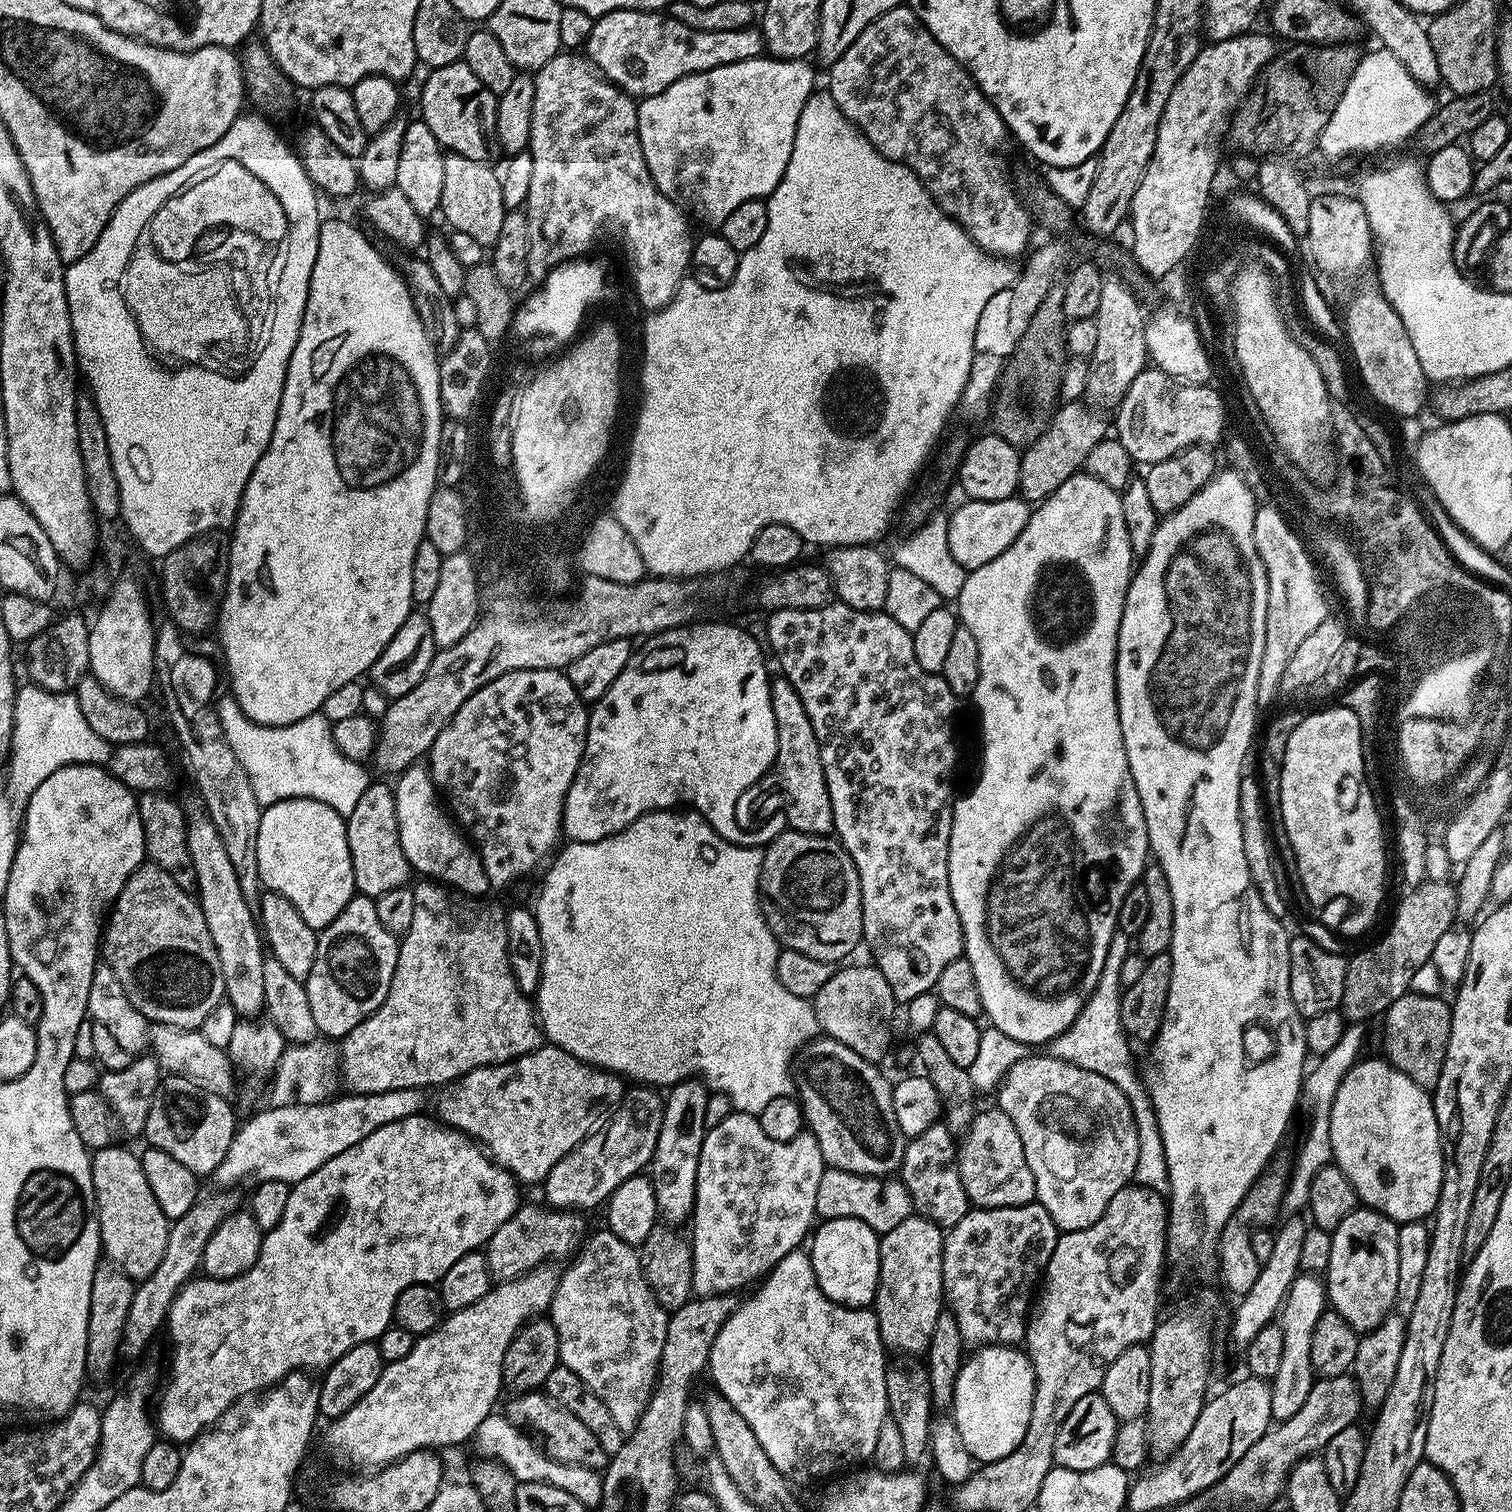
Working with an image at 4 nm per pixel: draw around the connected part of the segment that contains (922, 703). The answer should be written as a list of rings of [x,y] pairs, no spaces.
[[[833,602],[833,603],[830,603],[830,604],[827,604],[827,605],[826,605],[826,606],[822,606],[822,607],[821,607],[821,608],[815,608],[815,609],[814,609],[814,610],[806,610],[806,609],[805,609],[805,608],[778,608],[778,609],[775,609],[775,611],[773,611],[773,612],[772,612],[772,613],[771,613],[771,615],[769,615],[769,616],[772,616],[772,617],[770,617],[770,618],[769,618],[769,620],[768,620],[768,644],[769,644],[769,645],[768,645],[768,644],[767,644],[767,647],[768,647],[768,648],[769,648],[769,649],[770,649],[770,652],[771,652],[771,648],[770,648],[770,647],[772,647],[772,652],[773,652],[773,654],[774,654],[774,655],[776,655],[776,660],[777,660],[777,662],[778,662],[778,663],[780,663],[780,668],[781,668],[781,670],[782,670],[782,671],[784,671],[784,672],[781,672],[781,673],[782,673],[782,676],[783,676],[783,679],[785,679],[785,680],[788,680],[788,681],[789,681],[789,682],[790,682],[790,683],[791,683],[791,684],[792,684],[792,685],[793,685],[793,686],[794,686],[794,690],[798,690],[798,698],[802,698],[802,706],[806,706],[806,714],[810,714],[810,722],[811,722],[811,723],[812,723],[812,725],[813,725],[813,726],[814,726],[814,734],[815,734],[815,735],[816,735],[816,737],[817,737],[817,738],[818,738],[818,742],[819,742],[819,743],[820,743],[820,753],[821,753],[821,754],[822,754],[822,766],[823,766],[823,767],[824,767],[824,777],[825,777],[825,778],[826,778],[826,786],[827,786],[827,787],[828,787],[828,793],[829,793],[829,794],[830,794],[830,806],[831,806],[831,807],[832,807],[832,809],[833,809],[833,810],[834,810],[834,836],[835,836],[835,839],[837,839],[837,840],[839,840],[839,842],[840,842],[840,845],[842,845],[842,847],[844,847],[844,848],[845,848],[845,849],[846,849],[846,851],[848,851],[848,853],[849,853],[849,854],[850,854],[850,858],[851,858],[851,859],[852,859],[852,861],[853,861],[853,862],[854,862],[854,866],[855,866],[855,867],[856,867],[856,869],[857,869],[857,870],[858,870],[858,878],[859,878],[859,879],[860,879],[860,893],[861,893],[861,894],[862,894],[862,930],[863,930],[863,931],[864,931],[864,939],[863,939],[863,943],[864,943],[864,944],[865,944],[865,945],[866,945],[866,948],[867,948],[867,944],[868,944],[868,948],[869,948],[869,950],[870,950],[870,951],[872,951],[872,957],[870,957],[870,960],[871,960],[871,963],[872,963],[872,964],[873,964],[873,965],[874,965],[874,967],[875,967],[875,968],[877,968],[877,970],[878,970],[878,971],[880,971],[880,972],[881,972],[881,974],[882,974],[882,975],[883,975],[883,976],[884,976],[884,977],[885,977],[885,978],[886,978],[886,982],[890,982],[890,990],[891,990],[891,991],[892,991],[892,993],[893,993],[893,994],[894,994],[894,998],[895,998],[895,999],[896,999],[896,1000],[897,1000],[897,1001],[898,1001],[898,1002],[907,1002],[907,1001],[909,1001],[909,1000],[912,1000],[912,999],[914,999],[914,998],[917,998],[917,997],[918,997],[918,996],[919,996],[919,995],[920,995],[920,994],[926,994],[926,993],[927,993],[927,992],[931,992],[931,991],[933,991],[933,989],[935,989],[935,986],[936,986],[936,983],[937,983],[937,982],[938,982],[938,978],[942,978],[942,970],[946,970],[946,966],[950,966],[950,962],[954,962],[954,961],[955,961],[955,960],[959,960],[959,959],[961,959],[961,957],[963,957],[963,954],[964,954],[964,935],[963,935],[963,934],[962,934],[962,922],[961,922],[961,921],[960,921],[960,919],[959,919],[959,918],[958,918],[958,910],[954,910],[954,898],[953,898],[953,897],[952,897],[952,891],[951,891],[951,890],[950,890],[950,878],[949,878],[949,877],[948,877],[948,855],[949,855],[949,854],[950,854],[950,830],[951,830],[951,829],[952,829],[952,805],[953,805],[953,800],[954,800],[954,795],[953,795],[953,796],[952,796],[952,771],[954,771],[954,770],[955,770],[955,768],[956,768],[956,704],[958,704],[958,697],[957,697],[957,696],[956,696],[956,695],[954,695],[954,694],[953,694],[953,692],[952,692],[952,691],[951,691],[951,690],[950,690],[950,686],[949,686],[949,685],[948,685],[948,684],[947,684],[947,683],[946,683],[946,682],[945,682],[945,680],[944,680],[944,677],[943,677],[943,675],[940,675],[940,674],[937,674],[937,673],[934,673],[934,672],[927,672],[927,671],[926,671],[926,670],[922,670],[922,666],[918,666],[918,658],[914,658],[914,642],[913,642],[913,641],[912,641],[912,634],[911,634],[911,633],[910,633],[910,632],[908,632],[908,631],[907,631],[907,630],[906,630],[906,629],[904,629],[904,628],[903,628],[903,627],[902,627],[902,626],[900,626],[900,625],[899,625],[899,624],[898,624],[898,622],[896,622],[896,621],[895,621],[895,620],[894,620],[894,618],[892,618],[892,617],[890,617],[890,616],[888,616],[888,614],[887,614],[887,612],[885,612],[885,611],[884,611],[884,610],[879,610],[879,611],[870,611],[870,612],[867,612],[867,611],[866,611],[866,610],[860,610],[860,609],[855,609],[855,608],[853,608],[853,607],[852,607],[852,606],[850,606],[850,605],[846,605],[846,604],[843,604],[843,603],[841,603],[841,602]]]

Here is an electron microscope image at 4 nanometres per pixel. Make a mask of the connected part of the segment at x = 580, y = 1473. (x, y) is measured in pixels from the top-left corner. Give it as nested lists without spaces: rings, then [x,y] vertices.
[[[504,1414],[487,1416],[478,1426],[474,1437],[474,1445],[480,1451],[481,1457],[496,1460],[505,1464],[521,1484],[526,1482],[546,1482],[550,1486],[558,1486],[558,1490],[566,1490],[566,1494],[574,1494],[582,1506],[596,1510],[600,1506],[601,1473],[595,1468],[563,1464],[550,1458],[543,1447],[527,1431],[521,1430]]]

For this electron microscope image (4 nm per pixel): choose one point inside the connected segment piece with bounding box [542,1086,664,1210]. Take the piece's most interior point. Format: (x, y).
(623, 1147)

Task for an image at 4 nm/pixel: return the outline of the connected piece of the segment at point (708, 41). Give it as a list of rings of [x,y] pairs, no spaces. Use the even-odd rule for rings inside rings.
[[[623,8],[595,17],[586,43],[592,67],[633,98],[653,96],[666,86],[695,72],[755,60],[765,55],[764,36],[759,27],[742,30],[690,30],[660,10]]]

